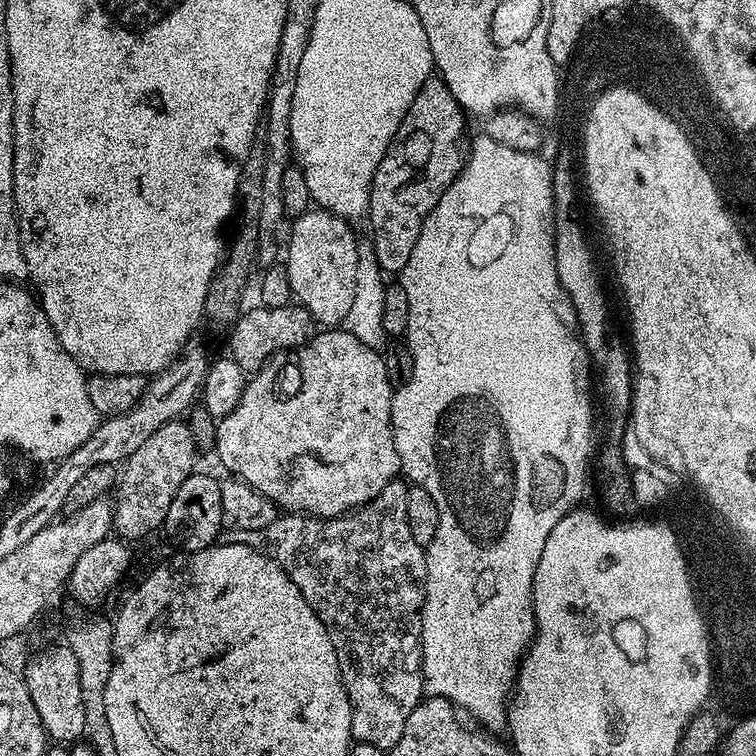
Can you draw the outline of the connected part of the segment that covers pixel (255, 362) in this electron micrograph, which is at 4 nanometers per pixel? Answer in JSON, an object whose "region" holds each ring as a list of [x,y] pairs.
{"region":[[[293,302],[286,306],[278,306],[277,308],[266,308],[263,306],[255,306],[245,311],[235,324],[232,325],[228,336],[228,348],[231,358],[234,362],[238,362],[238,366],[242,366],[245,374],[255,374],[269,363],[271,356],[276,356],[279,352],[284,352],[287,348],[299,350],[308,343],[314,332],[314,321],[312,315],[299,303]]]}

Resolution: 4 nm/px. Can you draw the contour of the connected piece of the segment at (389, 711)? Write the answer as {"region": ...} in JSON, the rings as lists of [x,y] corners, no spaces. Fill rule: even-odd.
{"region":[[[397,478],[389,482],[386,490],[382,490],[382,494],[378,494],[378,498],[374,498],[369,504],[363,504],[354,512],[347,512],[345,516],[305,518],[300,514],[280,514],[277,515],[274,522],[270,522],[270,526],[266,526],[262,530],[224,530],[221,531],[219,539],[221,544],[241,544],[258,550],[258,554],[273,560],[288,575],[290,582],[294,582],[294,586],[298,586],[302,598],[306,598],[306,602],[314,610],[314,614],[318,614],[322,626],[326,626],[326,630],[334,642],[342,682],[346,686],[346,694],[352,703],[353,741],[358,744],[378,746],[385,750],[391,750],[398,742],[398,738],[402,738],[406,718],[410,718],[412,711],[420,705],[420,701],[425,699],[426,696],[424,675],[420,669],[420,635],[422,634],[424,583],[426,582],[426,562],[428,558],[425,545],[414,542],[414,534],[410,534],[410,522],[406,522],[406,494],[408,489],[409,485],[403,479]]]}

